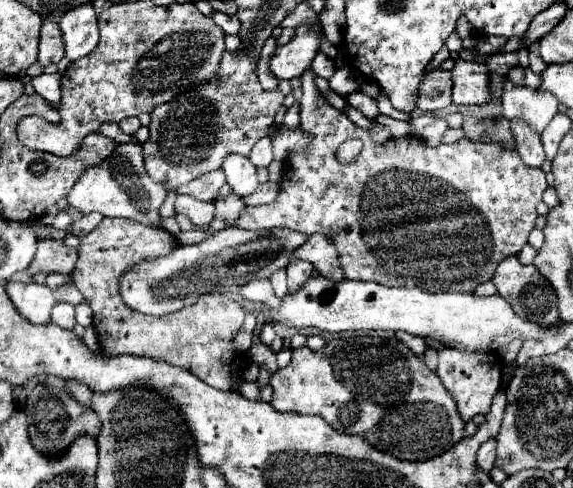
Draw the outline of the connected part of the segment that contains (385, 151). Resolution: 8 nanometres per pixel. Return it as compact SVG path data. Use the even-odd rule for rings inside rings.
M309 69L307 73L303 73L301 81L303 81L303 97L301 97L301 123L299 127L307 133L313 135L311 145L307 147L307 151L303 153L293 153L287 161L285 161L285 173L281 179L281 187L279 187L279 197L271 203L271 205L263 205L263 207L245 207L243 213L239 215L237 227L239 229L293 229L299 231L303 235L313 235L313 233L323 233L329 241L335 243L337 253L339 253L339 261L345 273L345 279L355 279L355 281L375 281L381 285L391 285L391 287L419 287L423 291L429 293L441 293L441 291L451 291L451 293L473 293L475 287L479 283L485 283L493 277L497 265L511 255L517 255L521 251L521 247L527 243L527 237L531 233L531 229L535 227L535 219L537 219L537 203L541 201L543 191L547 189L547 181L545 181L545 173L541 169L533 169L527 167L523 163L523 159L519 157L517 151L511 149L503 149L501 145L495 143L471 143L469 139L463 139L455 145L437 145L437 147L429 147L425 145L423 139L419 137L399 137L399 139L389 139L383 145L375 143L369 133L365 133L363 129L359 129L357 125L351 123L351 119L337 111L335 107L331 107L325 97L319 93L319 89L315 87L315 73ZM349 129L355 129L355 137L359 137L363 141L363 151L355 157L353 163L339 163L337 159L337 149L341 143L345 143L349 139Z

